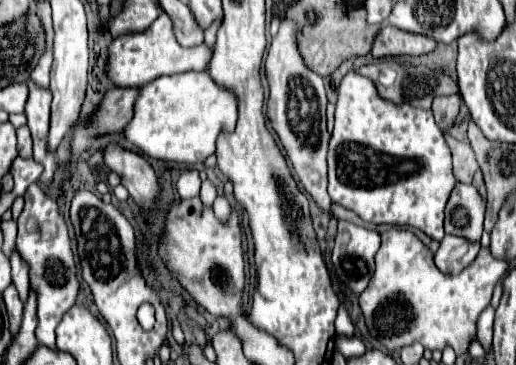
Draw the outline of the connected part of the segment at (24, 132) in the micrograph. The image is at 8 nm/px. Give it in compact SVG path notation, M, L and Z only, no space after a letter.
M22 126L16 132L18 132L18 154L22 158L30 158L32 156L32 138L30 138L28 126Z

